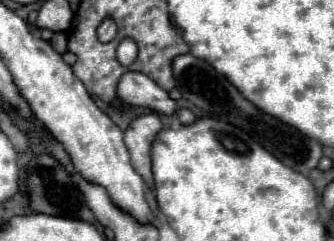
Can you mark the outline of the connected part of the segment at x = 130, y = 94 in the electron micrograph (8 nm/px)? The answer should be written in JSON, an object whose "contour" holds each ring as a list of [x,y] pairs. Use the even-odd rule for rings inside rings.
{"contour":[[[126,72],[118,82],[118,96],[122,102],[138,108],[150,108],[156,114],[172,116],[178,112],[178,102],[168,96],[156,82],[146,74]]]}

